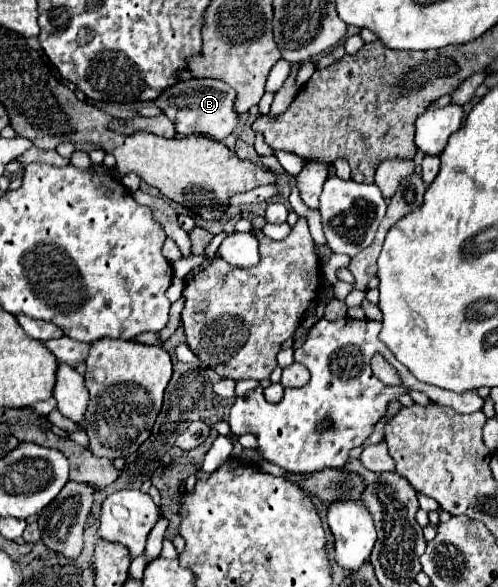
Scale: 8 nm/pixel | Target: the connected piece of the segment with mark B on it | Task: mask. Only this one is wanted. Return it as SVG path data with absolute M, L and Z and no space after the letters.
M194 78L170 86L166 92L162 92L162 96L154 104L162 108L164 114L174 122L178 134L190 136L198 132L198 134L210 134L216 140L224 140L240 124L240 114L236 114L234 110L234 100L236 92L232 92L228 84L212 78L198 78L198 80Z

